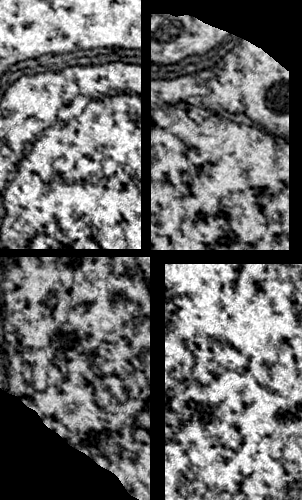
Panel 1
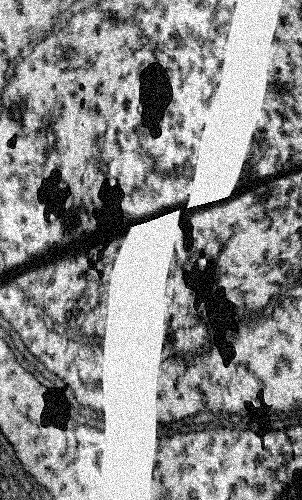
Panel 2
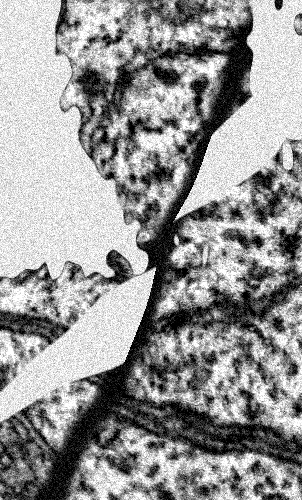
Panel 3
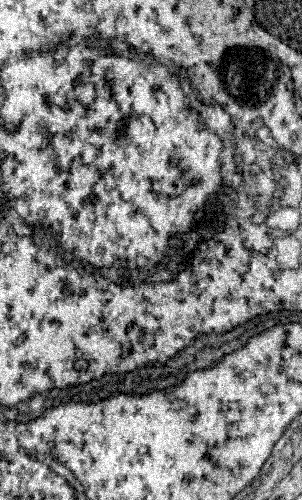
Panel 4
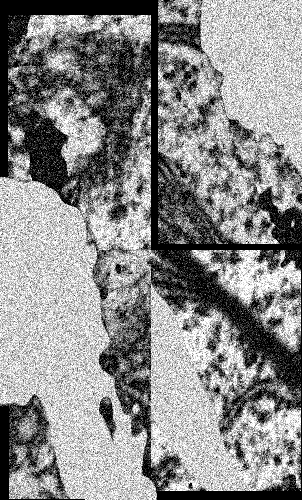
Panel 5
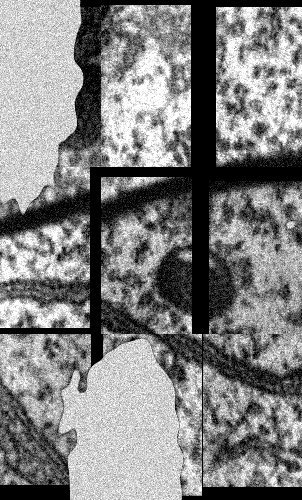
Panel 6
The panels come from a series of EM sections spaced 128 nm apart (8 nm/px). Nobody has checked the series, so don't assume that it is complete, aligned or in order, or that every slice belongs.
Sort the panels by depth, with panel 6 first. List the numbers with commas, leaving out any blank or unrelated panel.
6, 5, 4, 3, 2, 1

